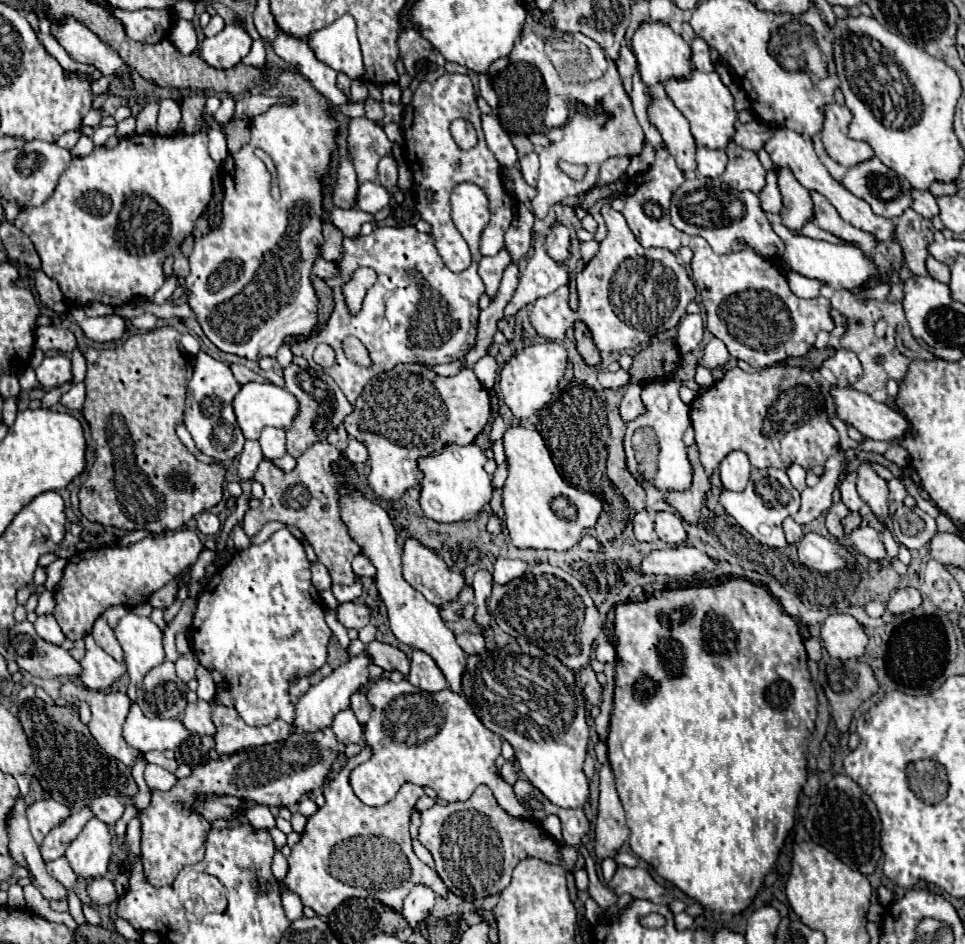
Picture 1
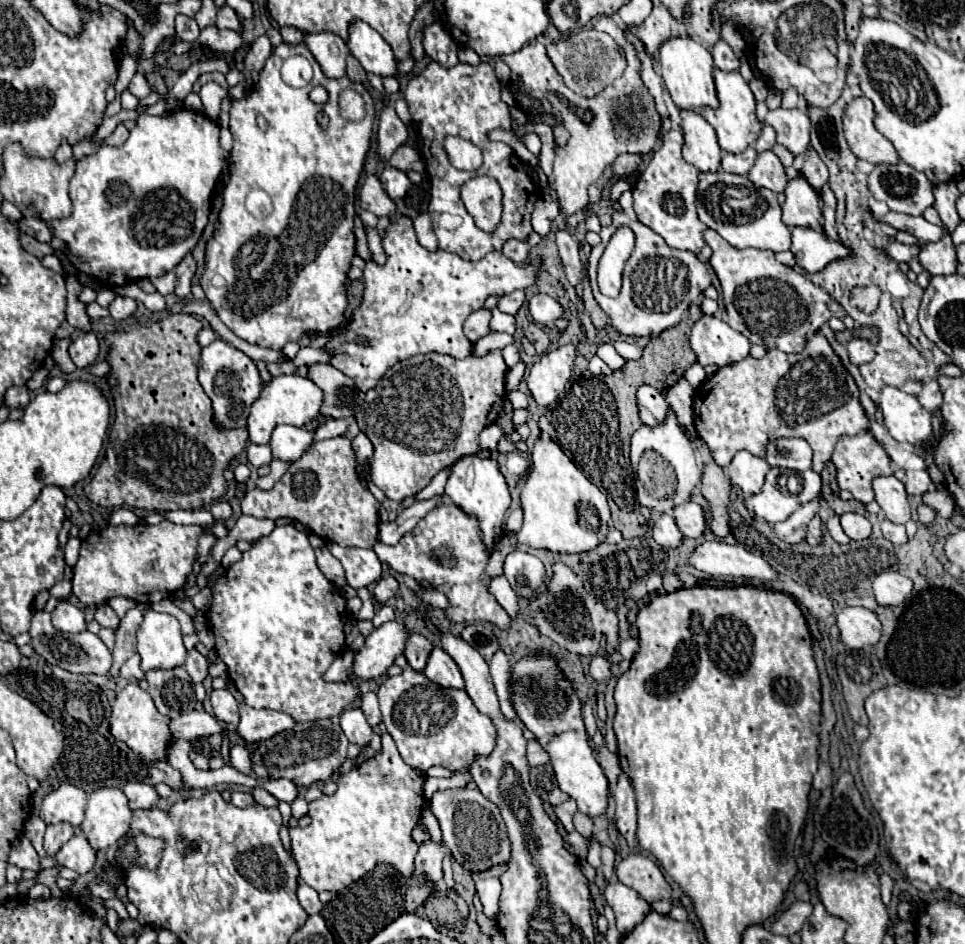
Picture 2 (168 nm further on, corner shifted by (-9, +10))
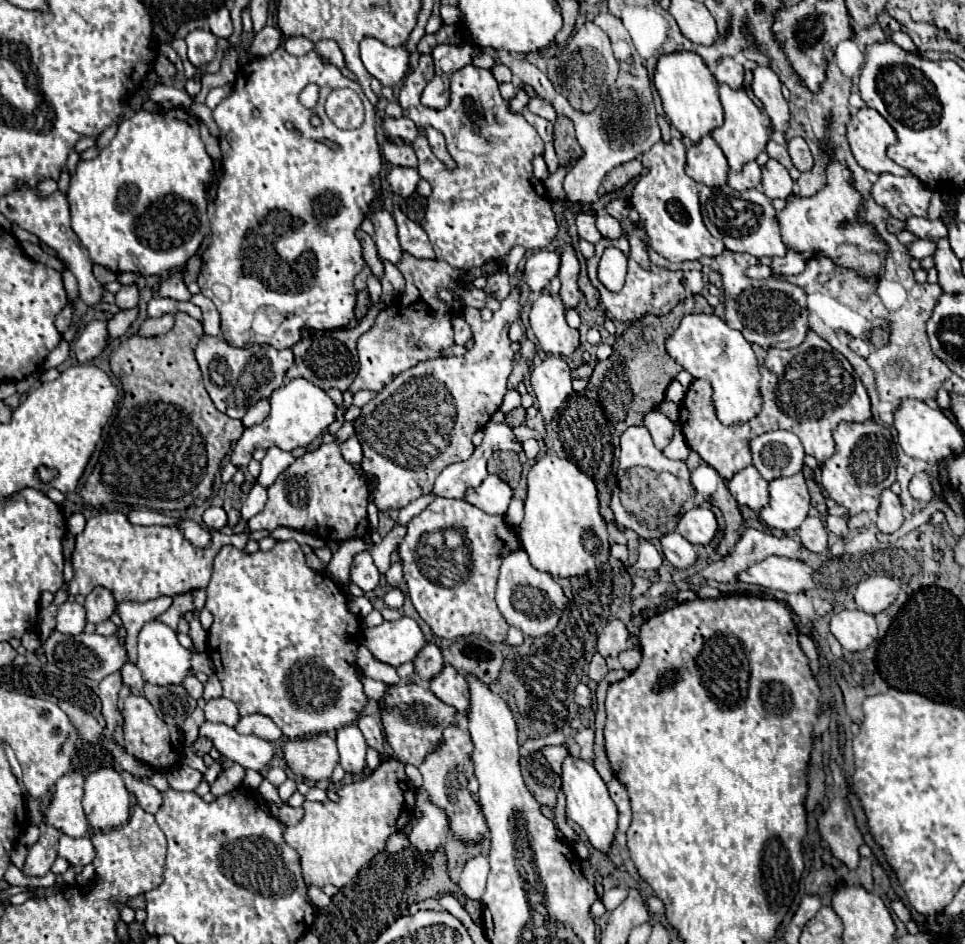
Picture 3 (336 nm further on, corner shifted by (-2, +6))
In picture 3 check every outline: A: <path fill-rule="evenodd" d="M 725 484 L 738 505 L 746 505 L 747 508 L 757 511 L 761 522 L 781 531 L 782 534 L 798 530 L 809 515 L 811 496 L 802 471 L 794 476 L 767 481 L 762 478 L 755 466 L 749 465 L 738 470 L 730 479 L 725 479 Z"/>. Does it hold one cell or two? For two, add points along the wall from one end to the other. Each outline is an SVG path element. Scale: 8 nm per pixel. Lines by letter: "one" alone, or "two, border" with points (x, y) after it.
A: two, border (769, 481), (767, 483), (767, 503), (757, 511)

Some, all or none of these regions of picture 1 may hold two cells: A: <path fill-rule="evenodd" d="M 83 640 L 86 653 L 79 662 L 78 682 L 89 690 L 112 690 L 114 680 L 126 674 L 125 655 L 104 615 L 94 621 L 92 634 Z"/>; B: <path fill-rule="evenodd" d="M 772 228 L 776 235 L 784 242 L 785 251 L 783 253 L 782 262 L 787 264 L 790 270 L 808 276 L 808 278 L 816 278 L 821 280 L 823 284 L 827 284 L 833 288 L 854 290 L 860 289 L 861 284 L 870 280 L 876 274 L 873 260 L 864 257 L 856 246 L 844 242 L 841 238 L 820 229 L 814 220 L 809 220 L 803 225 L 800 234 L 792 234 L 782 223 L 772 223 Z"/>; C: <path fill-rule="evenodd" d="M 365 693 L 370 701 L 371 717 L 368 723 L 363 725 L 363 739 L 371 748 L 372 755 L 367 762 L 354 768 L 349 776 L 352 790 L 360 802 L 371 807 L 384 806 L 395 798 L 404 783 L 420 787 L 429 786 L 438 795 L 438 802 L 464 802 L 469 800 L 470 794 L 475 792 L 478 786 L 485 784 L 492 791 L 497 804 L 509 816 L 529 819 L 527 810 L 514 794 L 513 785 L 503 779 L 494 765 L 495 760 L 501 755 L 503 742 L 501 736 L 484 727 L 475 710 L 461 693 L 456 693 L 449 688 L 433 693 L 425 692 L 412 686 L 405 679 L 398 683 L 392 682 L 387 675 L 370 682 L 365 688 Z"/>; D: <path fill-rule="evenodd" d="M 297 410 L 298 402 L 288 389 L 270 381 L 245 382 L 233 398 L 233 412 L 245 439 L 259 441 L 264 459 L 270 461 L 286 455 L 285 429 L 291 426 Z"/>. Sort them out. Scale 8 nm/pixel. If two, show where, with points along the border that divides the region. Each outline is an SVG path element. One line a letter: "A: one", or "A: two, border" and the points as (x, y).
A: two, border (91, 635), (108, 654), (124, 665)
B: two, border (800, 234), (831, 243), (847, 243), (851, 245)
C: one
D: two, border (284, 429), (282, 427), (265, 426), (261, 430), (259, 440)

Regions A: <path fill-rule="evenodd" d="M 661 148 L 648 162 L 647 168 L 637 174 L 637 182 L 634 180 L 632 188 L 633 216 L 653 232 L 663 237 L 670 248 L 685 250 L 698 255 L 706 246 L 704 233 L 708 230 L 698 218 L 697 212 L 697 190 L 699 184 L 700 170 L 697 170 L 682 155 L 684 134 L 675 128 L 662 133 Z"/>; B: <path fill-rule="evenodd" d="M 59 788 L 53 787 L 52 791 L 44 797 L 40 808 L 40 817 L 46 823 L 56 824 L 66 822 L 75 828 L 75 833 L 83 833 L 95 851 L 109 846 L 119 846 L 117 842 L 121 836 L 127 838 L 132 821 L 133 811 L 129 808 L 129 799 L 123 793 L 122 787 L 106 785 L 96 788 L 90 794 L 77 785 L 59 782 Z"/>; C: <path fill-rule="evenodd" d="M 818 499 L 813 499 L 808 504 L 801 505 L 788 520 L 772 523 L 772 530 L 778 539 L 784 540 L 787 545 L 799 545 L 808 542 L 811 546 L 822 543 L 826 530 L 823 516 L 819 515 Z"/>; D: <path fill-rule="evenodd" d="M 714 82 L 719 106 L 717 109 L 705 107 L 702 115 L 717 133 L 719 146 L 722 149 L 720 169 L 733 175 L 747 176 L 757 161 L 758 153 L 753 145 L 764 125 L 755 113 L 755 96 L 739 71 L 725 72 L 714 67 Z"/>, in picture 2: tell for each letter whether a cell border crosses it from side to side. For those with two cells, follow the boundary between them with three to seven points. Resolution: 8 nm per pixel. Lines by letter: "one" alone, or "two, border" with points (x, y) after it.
A: one
B: two, border (88, 794), (83, 813), (84, 817), (81, 822), (82, 832)
C: two, border (818, 514), (807, 525), (806, 540)
D: two, border (752, 146), (748, 145), (739, 154), (722, 151)

